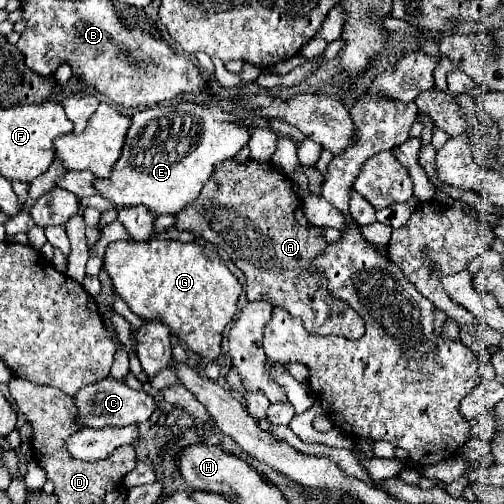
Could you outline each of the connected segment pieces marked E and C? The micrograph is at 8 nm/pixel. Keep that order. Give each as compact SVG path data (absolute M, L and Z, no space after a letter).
M173 102L145 108L131 116L131 128L127 132L123 152L115 162L115 170L111 170L111 176L107 180L97 180L95 190L105 200L113 202L117 208L141 204L153 216L177 214L185 204L197 198L203 184L213 174L213 166L217 162L233 158L247 142L249 142L249 122L241 124L241 118L237 114L229 114L219 108L205 108L195 102Z
M111 378L89 384L89 388L81 388L73 400L75 400L75 406L77 406L77 424L83 426L83 428L141 424L141 422L147 422L151 418L151 414L159 408L147 392L133 390L125 382L117 382L117 380L111 380Z

